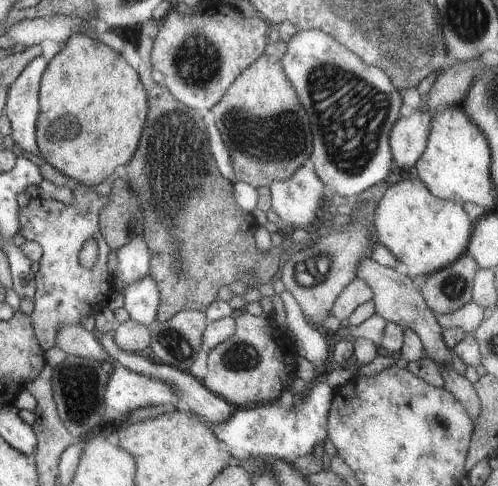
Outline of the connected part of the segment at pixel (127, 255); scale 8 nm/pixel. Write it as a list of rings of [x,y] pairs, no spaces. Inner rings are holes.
[[[138,235],[117,250],[117,281],[122,280],[126,286],[149,274],[151,265],[150,249],[143,235]]]

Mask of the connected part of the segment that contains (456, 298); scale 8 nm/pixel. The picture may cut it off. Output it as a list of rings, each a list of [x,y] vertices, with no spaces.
[[[464,254],[450,266],[428,275],[421,289],[427,305],[436,315],[447,315],[472,301],[473,280],[479,269],[479,264]]]

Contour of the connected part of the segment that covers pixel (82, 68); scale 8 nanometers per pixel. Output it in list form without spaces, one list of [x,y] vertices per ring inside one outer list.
[[[73,34],[64,48],[48,61],[39,84],[39,113],[36,136],[39,155],[70,180],[96,188],[118,166],[125,166],[135,156],[149,113],[144,86],[134,67],[107,43],[88,35]]]

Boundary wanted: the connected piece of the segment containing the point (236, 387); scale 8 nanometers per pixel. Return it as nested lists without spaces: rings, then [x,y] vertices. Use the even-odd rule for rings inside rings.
[[[240,314],[236,319],[236,330],[225,341],[210,349],[207,358],[207,376],[202,384],[214,394],[221,396],[236,408],[256,405],[272,405],[279,402],[281,394],[287,390],[296,374],[297,352],[292,335],[279,327],[274,319],[262,314]]]

